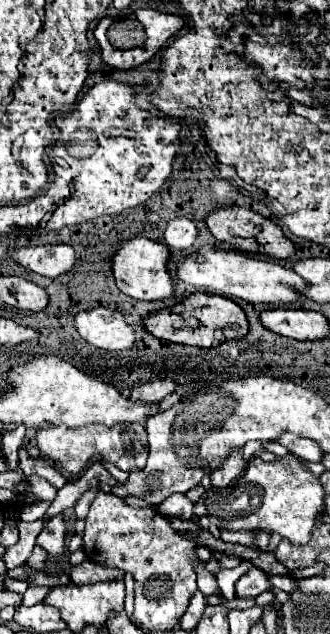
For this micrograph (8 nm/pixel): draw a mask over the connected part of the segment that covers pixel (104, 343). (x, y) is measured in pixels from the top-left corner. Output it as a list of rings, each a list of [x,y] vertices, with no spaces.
[[[93,308],[75,316],[79,334],[93,346],[103,350],[127,350],[135,346],[135,330],[123,312],[109,308]]]

